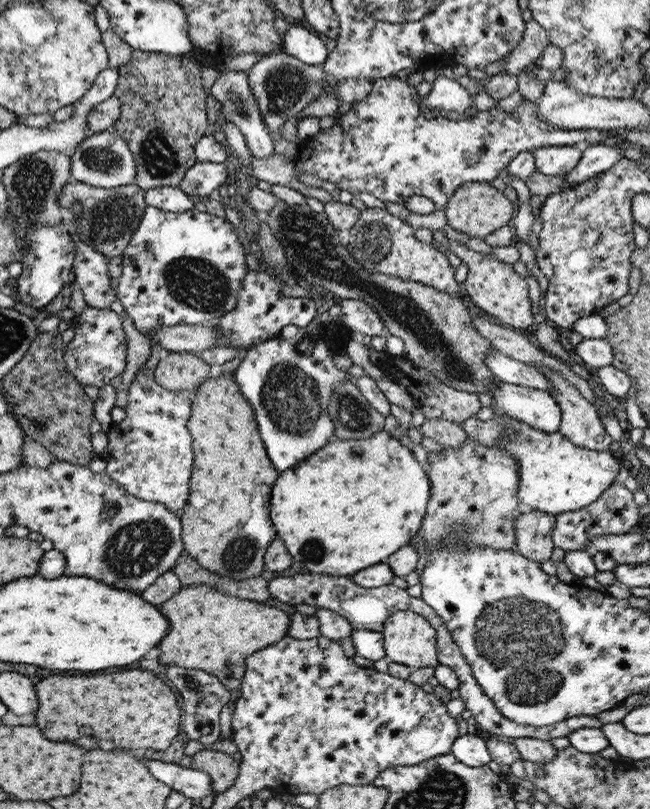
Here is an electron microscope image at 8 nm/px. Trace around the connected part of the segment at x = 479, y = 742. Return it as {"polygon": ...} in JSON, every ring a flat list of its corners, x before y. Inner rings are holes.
{"polygon":[[479,734,458,736,450,746,450,753,457,762,470,767,482,767,490,761,486,744]]}

